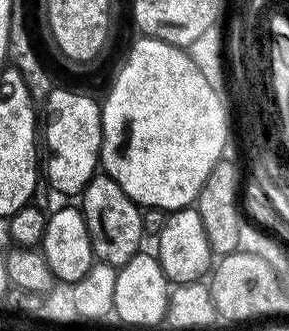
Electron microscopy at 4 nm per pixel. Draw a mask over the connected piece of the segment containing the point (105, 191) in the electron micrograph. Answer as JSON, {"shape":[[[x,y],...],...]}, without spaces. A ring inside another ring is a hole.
{"shape":[[[99,175],[81,194],[81,212],[91,236],[91,246],[96,258],[107,265],[118,267],[129,263],[140,252],[143,241],[144,210],[121,191],[113,178]]]}

